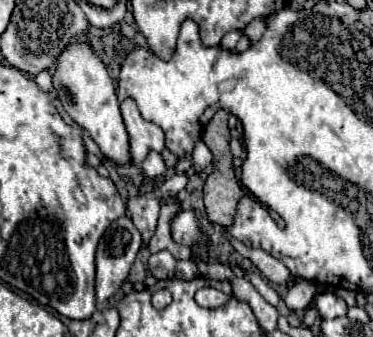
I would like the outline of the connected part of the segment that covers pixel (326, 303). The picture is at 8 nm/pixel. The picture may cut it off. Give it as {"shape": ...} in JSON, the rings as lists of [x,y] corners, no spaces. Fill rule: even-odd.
{"shape":[[[321,292],[317,296],[317,310],[323,318],[337,318],[347,316],[347,304],[333,292]]]}

